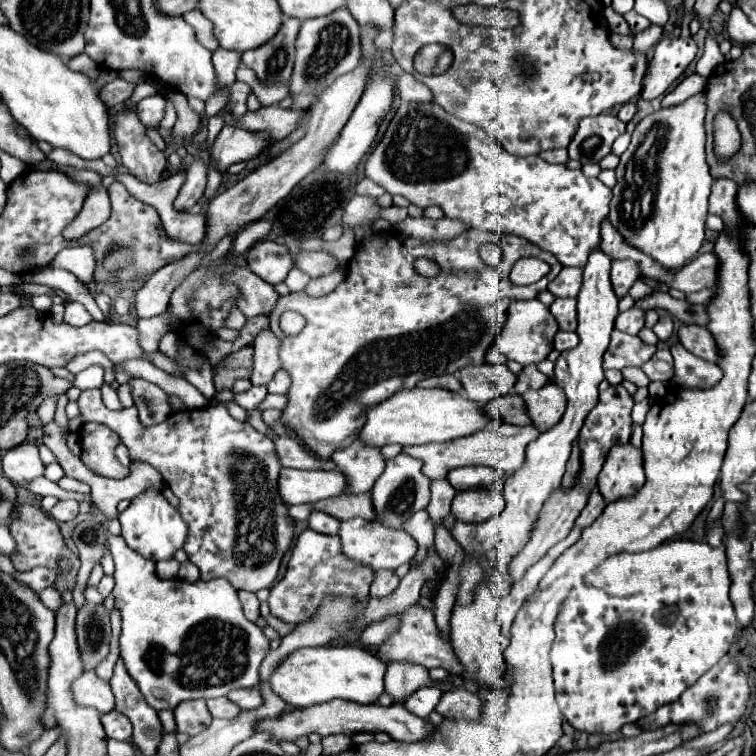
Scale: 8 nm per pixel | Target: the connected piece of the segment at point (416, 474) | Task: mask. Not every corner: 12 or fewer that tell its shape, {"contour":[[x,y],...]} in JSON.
{"contour":[[406,453],[386,461],[372,487],[384,525],[426,509],[430,479]]}

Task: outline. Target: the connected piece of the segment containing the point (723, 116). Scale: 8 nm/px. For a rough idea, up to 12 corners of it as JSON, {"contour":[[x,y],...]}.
{"contour":[[726,111],[714,119],[714,145],[730,157],[740,145],[736,121]]}

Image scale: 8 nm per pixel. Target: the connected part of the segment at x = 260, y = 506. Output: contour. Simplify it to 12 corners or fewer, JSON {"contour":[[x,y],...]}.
{"contour":[[224,405],[86,423],[160,471],[202,581],[274,583],[294,539],[274,443]]}

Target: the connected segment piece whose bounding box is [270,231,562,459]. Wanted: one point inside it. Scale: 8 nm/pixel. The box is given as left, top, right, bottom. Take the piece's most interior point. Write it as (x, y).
(381, 344)

